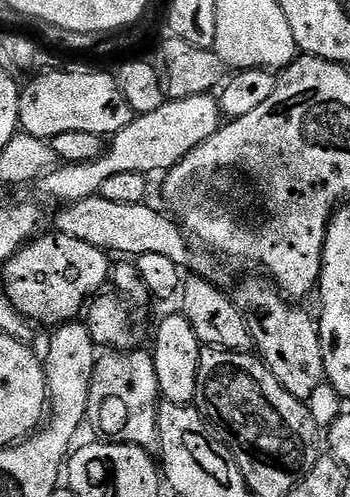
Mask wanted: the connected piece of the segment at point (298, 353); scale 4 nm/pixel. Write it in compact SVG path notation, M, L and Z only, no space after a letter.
M253 276L238 286L237 292L235 291L237 309L244 314L251 330L256 355L268 366L271 374L279 378L279 386L283 386L287 394L307 402L311 394L315 394L315 390L326 383L318 321L314 313L312 316L311 313L304 312L301 306L286 299L272 280L258 276Z

